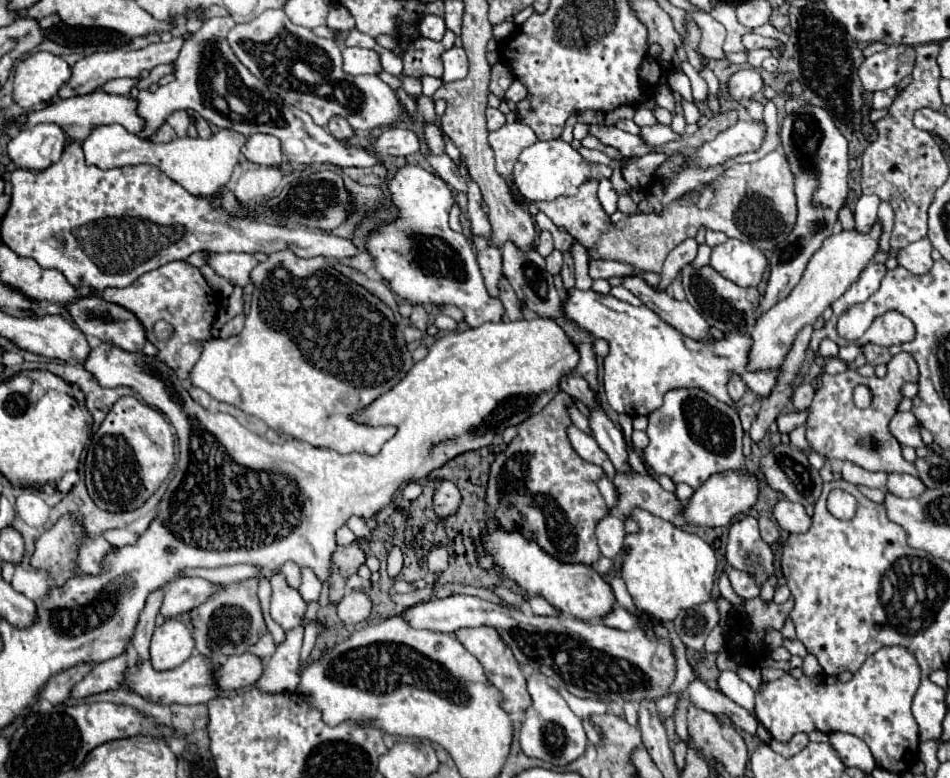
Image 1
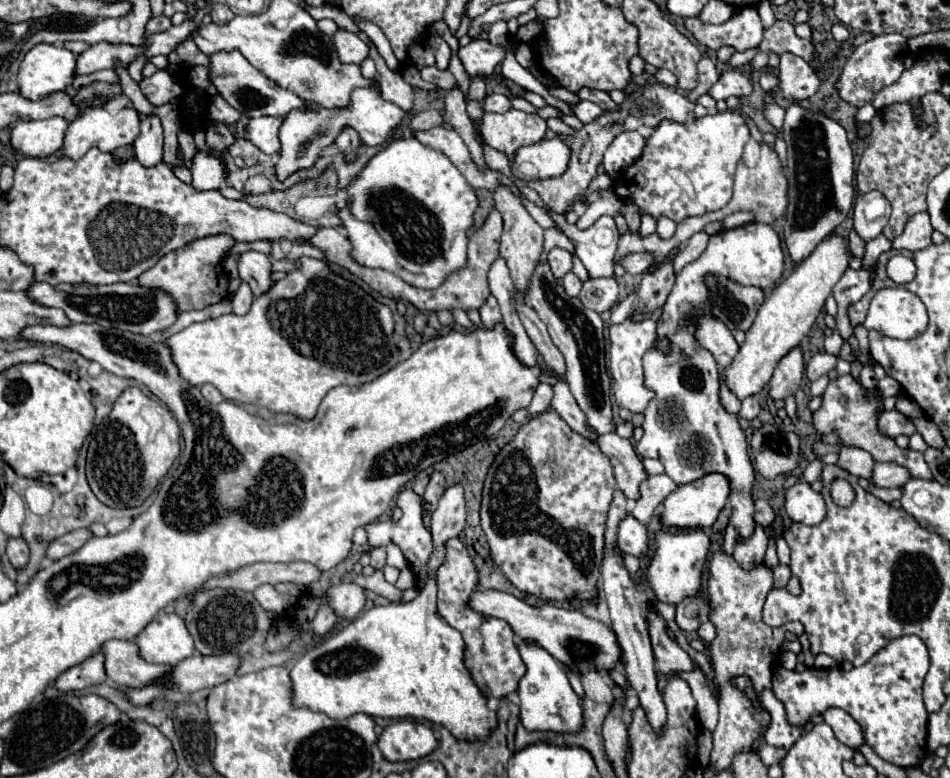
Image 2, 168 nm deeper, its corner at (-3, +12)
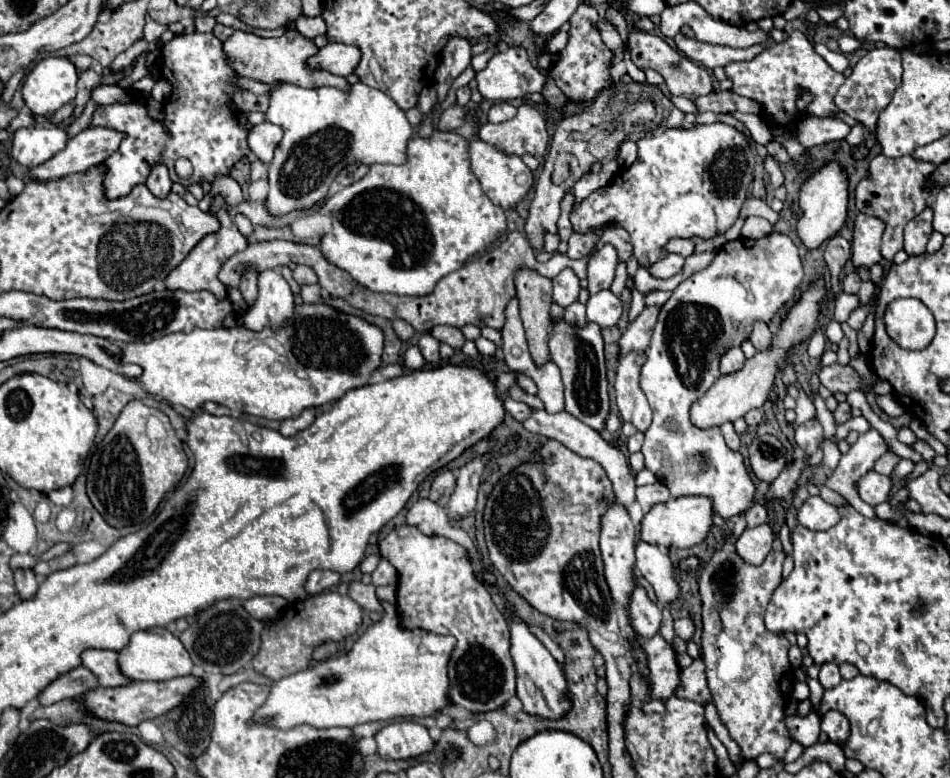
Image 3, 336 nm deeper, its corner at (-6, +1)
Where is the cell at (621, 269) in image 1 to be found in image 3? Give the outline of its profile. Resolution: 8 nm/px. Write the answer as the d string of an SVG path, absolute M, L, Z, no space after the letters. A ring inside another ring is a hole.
M667 254L667 258L661 258L659 262L655 262L655 266L649 266L649 274L653 278L671 278L681 270L681 266L683 266L683 256Z

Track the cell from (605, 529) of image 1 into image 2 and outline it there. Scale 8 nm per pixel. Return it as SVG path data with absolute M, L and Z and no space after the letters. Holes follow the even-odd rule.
M632 515L620 521L618 531L618 547L624 553L630 553L634 557L642 557L648 553L648 529L640 521L636 521Z

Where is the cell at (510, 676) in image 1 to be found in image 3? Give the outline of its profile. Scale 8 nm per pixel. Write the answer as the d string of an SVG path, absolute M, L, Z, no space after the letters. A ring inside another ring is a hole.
M401 526L391 530L385 538L379 540L379 554L387 558L399 572L399 588L397 588L397 606L399 618L405 628L423 628L435 634L451 634L457 638L457 646L453 650L449 662L449 680L451 690L449 698L455 706L461 706L471 712L491 712L501 708L511 696L515 696L515 664L511 660L511 632L503 618L503 614L495 608L485 586L475 578L471 570L471 562L467 558L467 550L455 544L449 538L441 536L425 536L415 526Z

